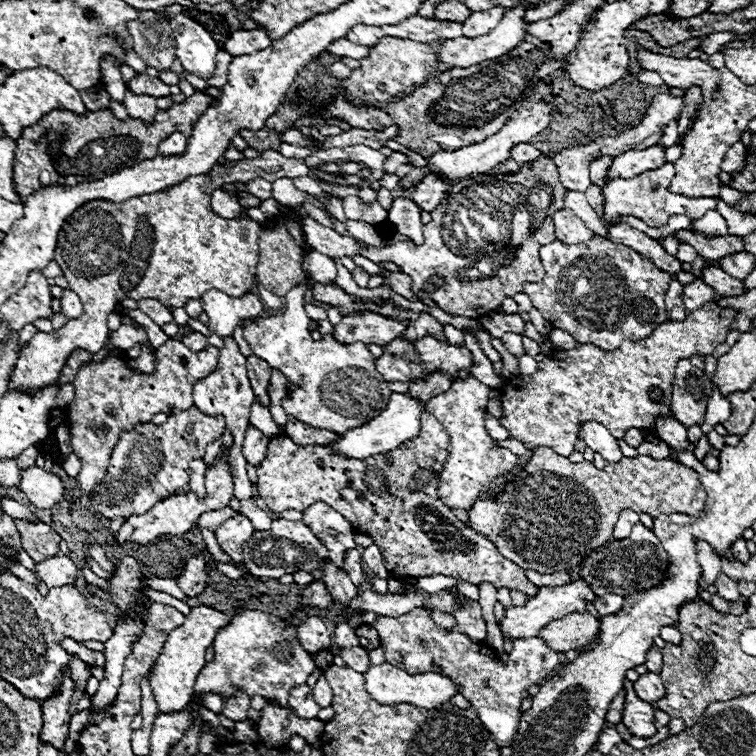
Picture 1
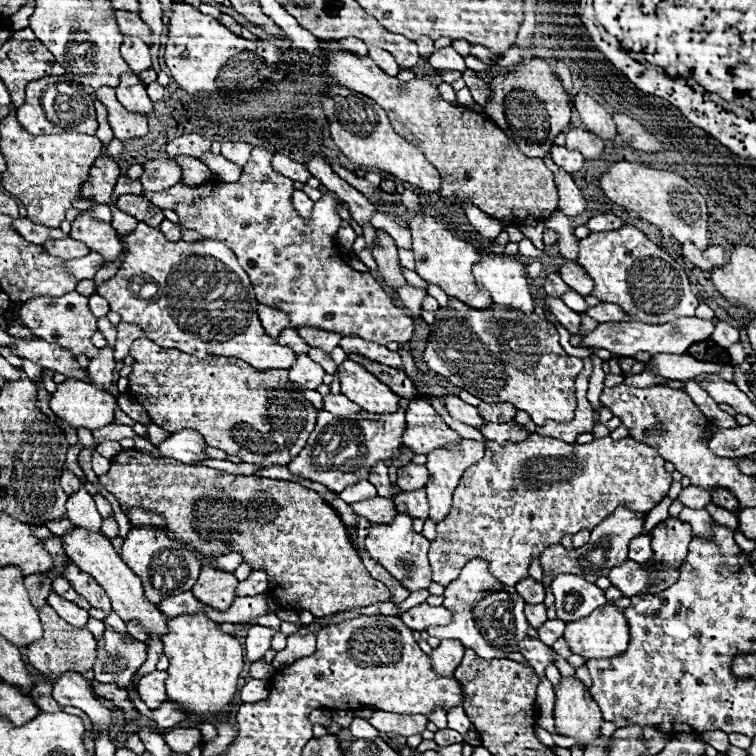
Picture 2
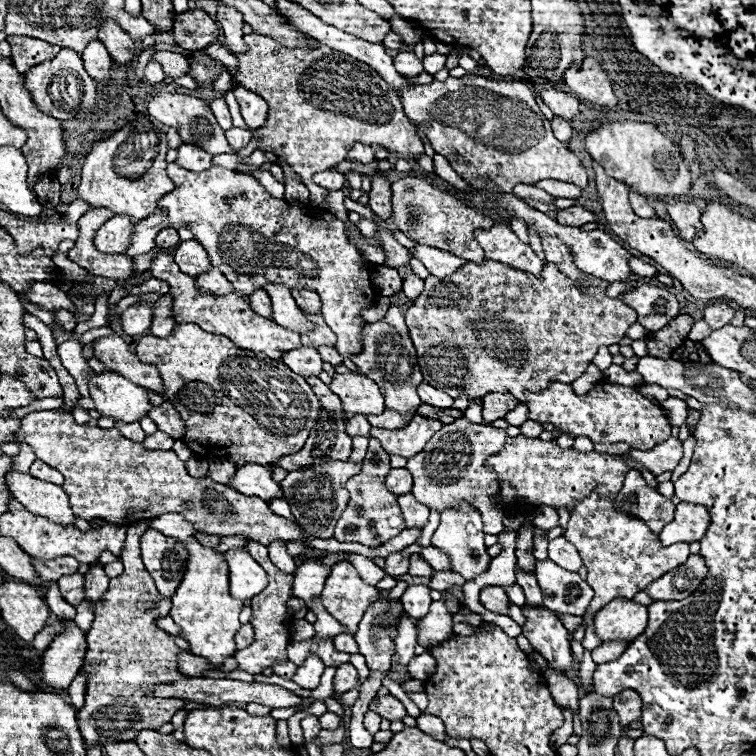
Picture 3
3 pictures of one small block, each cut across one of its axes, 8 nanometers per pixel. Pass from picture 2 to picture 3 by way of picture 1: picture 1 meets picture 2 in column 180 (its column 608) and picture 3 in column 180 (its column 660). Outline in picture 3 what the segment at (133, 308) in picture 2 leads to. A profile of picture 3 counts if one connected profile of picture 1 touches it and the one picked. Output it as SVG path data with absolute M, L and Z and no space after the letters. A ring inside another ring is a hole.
M160 254L152 262L150 272L154 274L154 278L170 284L170 292L174 294L174 302L172 302L174 308L172 310L176 312L178 324L188 324L188 322L198 324L202 330L206 330L210 334L228 336L238 348L252 350L252 352L264 352L272 360L280 360L284 352L302 346L298 332L288 332L286 328L278 326L276 322L258 316L256 312L252 312L252 308L248 306L248 302L244 298L238 298L236 294L226 294L222 298L212 298L206 294L200 294L200 290L194 286L194 278L180 272L180 268L176 266L172 256Z

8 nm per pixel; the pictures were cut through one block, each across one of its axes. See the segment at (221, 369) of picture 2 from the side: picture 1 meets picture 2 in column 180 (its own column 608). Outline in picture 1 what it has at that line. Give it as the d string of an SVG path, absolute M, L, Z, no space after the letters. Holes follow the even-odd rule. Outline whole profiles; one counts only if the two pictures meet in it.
M716 302L706 304L698 312L686 316L684 322L664 322L652 330L648 338L642 340L626 340L616 350L600 350L592 344L578 344L572 350L554 350L542 362L536 374L532 376L512 376L506 380L506 386L500 390L502 402L502 418L500 424L510 432L510 438L520 440L528 450L538 446L548 446L560 456L570 456L574 452L574 444L578 432L584 422L594 420L602 422L610 428L614 438L624 438L628 428L654 430L658 416L672 416L672 382L676 374L676 364L682 358L692 358L696 354L706 356L712 354L718 344L722 344L728 336L728 326L734 310L718 308Z

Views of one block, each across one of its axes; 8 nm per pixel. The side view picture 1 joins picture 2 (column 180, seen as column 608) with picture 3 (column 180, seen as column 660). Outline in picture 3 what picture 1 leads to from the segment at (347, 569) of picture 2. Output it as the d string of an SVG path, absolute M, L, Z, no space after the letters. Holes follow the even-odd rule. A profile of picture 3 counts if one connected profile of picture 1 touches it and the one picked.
M40 410L22 418L18 440L30 444L40 460L64 474L64 492L76 516L104 518L108 524L130 526L140 520L152 520L168 512L186 516L196 530L216 536L246 534L268 546L274 540L302 540L304 530L270 512L270 506L256 498L244 496L234 488L214 480L192 478L174 450L148 450L140 442L124 438L116 428L90 428L74 422L72 412Z

